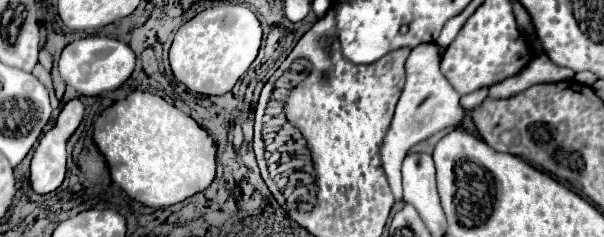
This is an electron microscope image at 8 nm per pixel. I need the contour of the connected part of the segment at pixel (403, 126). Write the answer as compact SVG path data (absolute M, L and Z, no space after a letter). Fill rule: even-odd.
M419 44L411 50L405 70L407 70L407 84L403 88L403 94L397 102L395 116L391 122L391 128L383 140L381 146L381 160L383 160L383 170L387 174L391 192L395 200L403 200L403 190L401 190L401 162L409 148L415 144L427 140L429 136L447 130L447 128L459 128L463 118L467 116L467 110L461 106L461 94L455 92L455 88L447 82L447 78L439 70L439 48L435 44Z

